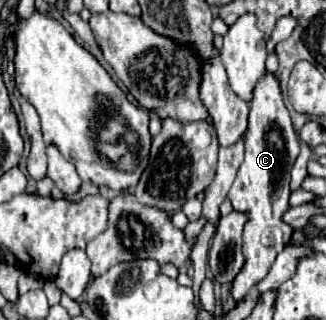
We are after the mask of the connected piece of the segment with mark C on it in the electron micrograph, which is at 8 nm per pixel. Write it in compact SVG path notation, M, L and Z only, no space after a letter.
M267 72L255 84L249 108L251 112L249 112L249 128L245 134L245 160L229 190L233 208L249 212L247 230L243 232L245 266L237 274L231 290L231 296L235 300L241 300L255 282L267 276L271 264L275 262L275 256L285 248L285 244L291 238L293 228L281 220L281 214L283 210L287 210L289 172L299 154L299 140L293 130L289 110L285 108L277 74Z

